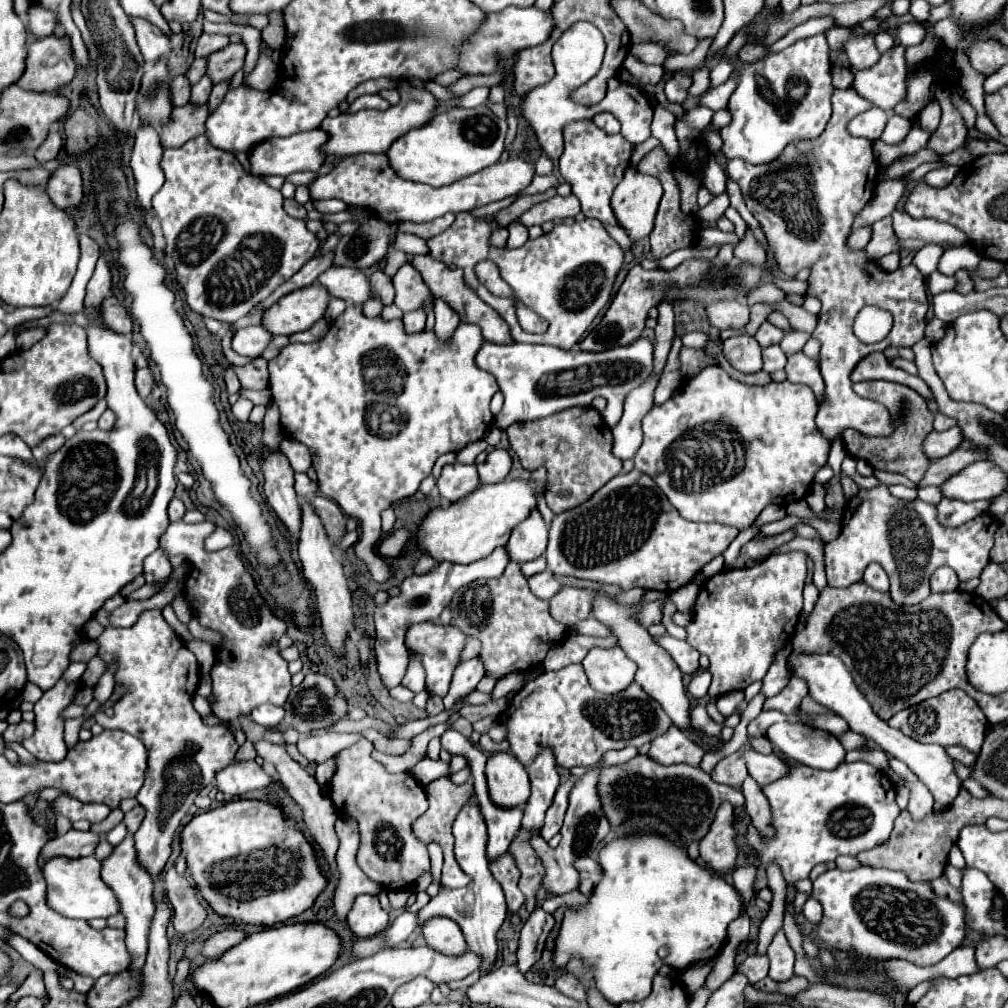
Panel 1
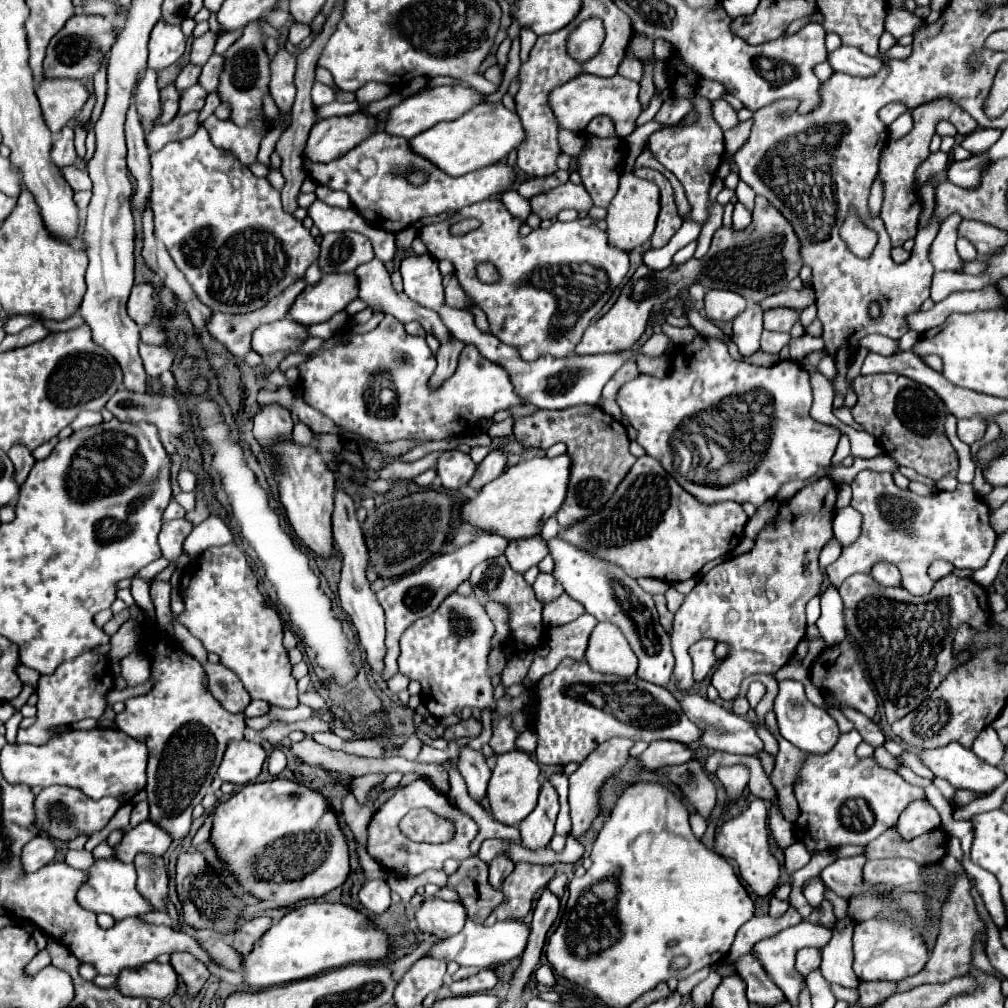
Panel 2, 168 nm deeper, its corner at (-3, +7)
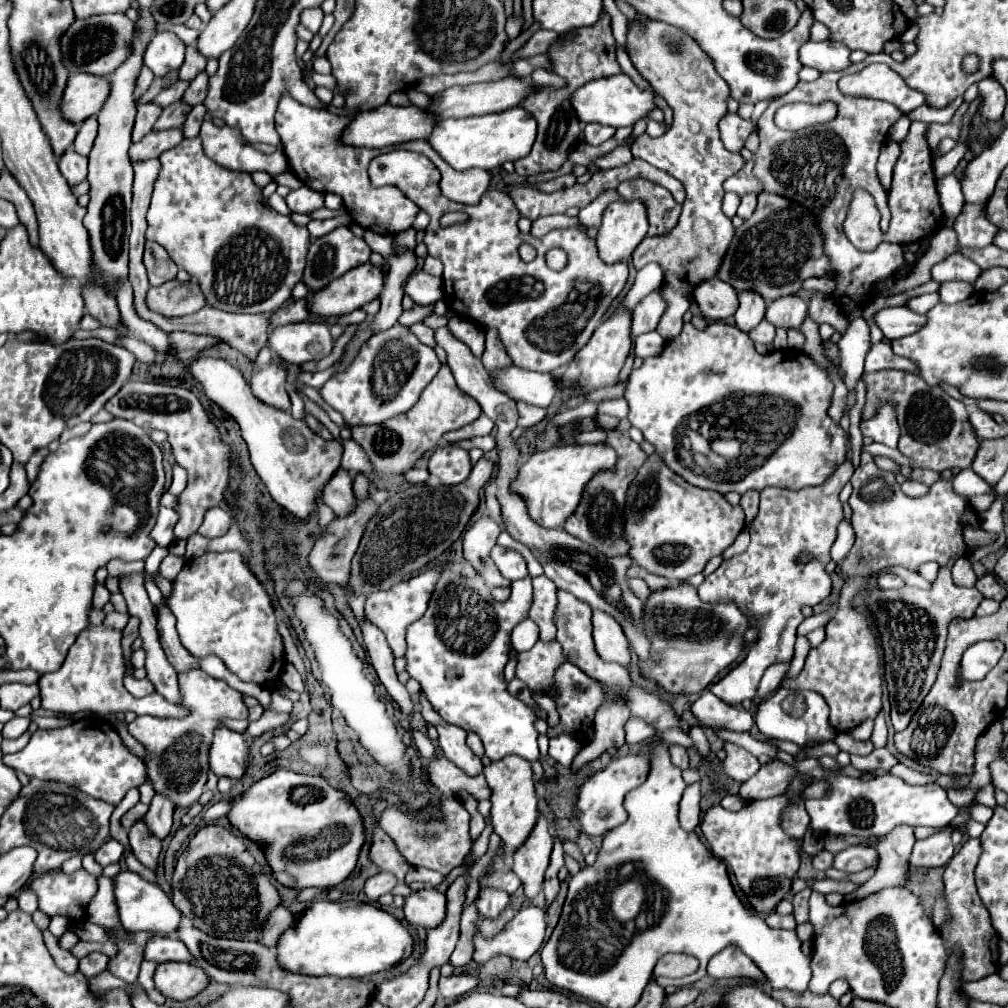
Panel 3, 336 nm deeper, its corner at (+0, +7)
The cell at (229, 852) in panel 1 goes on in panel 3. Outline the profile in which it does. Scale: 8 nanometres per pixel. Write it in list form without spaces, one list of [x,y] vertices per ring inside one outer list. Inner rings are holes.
[[[276,770],[234,800],[228,820],[246,838],[262,844],[272,876],[294,890],[338,886],[354,870],[364,844],[362,818],[356,806],[322,776]]]

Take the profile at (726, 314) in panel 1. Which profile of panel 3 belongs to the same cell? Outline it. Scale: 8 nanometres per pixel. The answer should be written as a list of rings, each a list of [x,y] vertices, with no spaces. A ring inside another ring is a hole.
[[[718,278],[698,284],[694,288],[694,300],[696,300],[702,316],[710,322],[726,320],[738,308],[736,290]]]

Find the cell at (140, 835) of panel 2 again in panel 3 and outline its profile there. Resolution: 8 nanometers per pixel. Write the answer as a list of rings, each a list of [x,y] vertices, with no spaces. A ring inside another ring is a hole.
[[[156,794],[148,814],[144,816],[144,824],[148,824],[148,832],[152,832],[152,836],[156,836],[158,840],[164,840],[172,830],[172,814],[174,814],[172,802]]]

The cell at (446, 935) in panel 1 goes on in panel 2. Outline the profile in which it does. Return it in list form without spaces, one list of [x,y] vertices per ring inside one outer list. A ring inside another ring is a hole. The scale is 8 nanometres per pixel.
[[[427,896],[415,910],[415,920],[421,932],[439,938],[449,938],[463,930],[467,912],[459,902],[447,902],[441,898]]]

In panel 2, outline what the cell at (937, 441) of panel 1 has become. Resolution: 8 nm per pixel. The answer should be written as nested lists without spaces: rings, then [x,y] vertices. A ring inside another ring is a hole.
[[[977,416],[975,418],[965,418],[965,420],[959,420],[957,422],[957,432],[959,432],[959,438],[965,442],[965,444],[975,444],[977,440],[981,440],[985,436],[985,430],[987,430],[987,420],[979,420]]]

